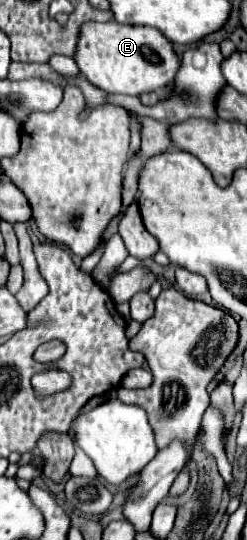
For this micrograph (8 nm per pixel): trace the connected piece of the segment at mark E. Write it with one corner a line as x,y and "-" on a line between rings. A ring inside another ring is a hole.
115,21
83,23
83,27
79,27
79,39
73,59
79,67
79,73
95,87
107,93
135,97
147,91
159,91
167,87
167,83
175,79
181,63
163,33
155,31
153,27
123,25

